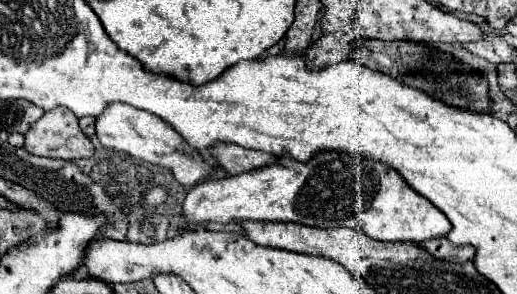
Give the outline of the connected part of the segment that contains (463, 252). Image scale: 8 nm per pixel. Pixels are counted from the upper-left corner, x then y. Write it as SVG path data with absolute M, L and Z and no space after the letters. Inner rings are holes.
M433 238L431 242L421 242L421 246L431 252L435 258L463 264L475 258L475 250L471 246L455 246L447 238Z

